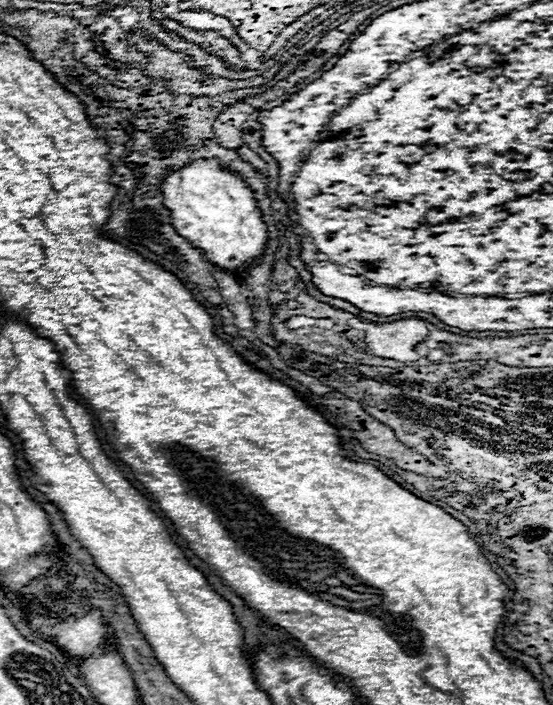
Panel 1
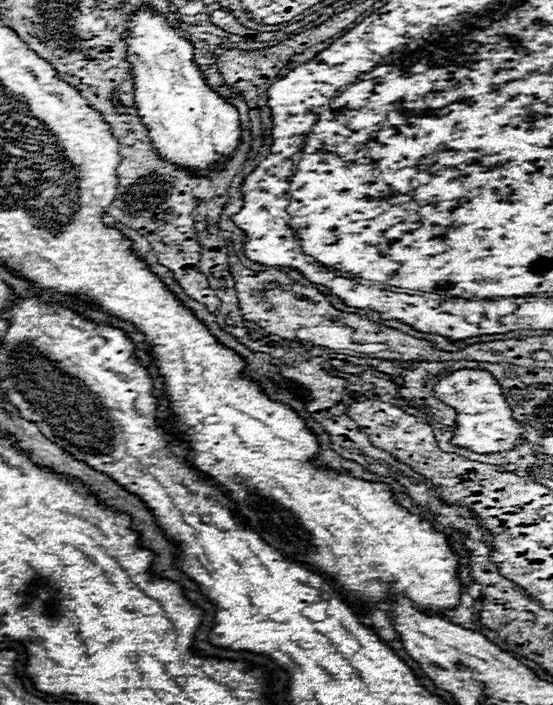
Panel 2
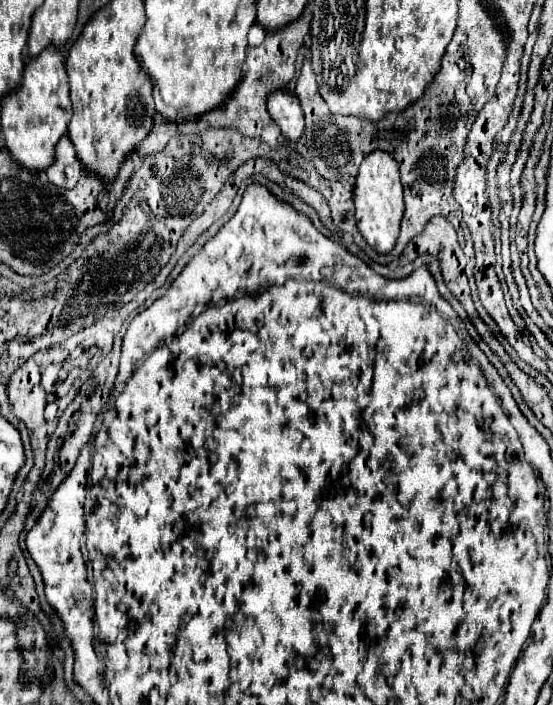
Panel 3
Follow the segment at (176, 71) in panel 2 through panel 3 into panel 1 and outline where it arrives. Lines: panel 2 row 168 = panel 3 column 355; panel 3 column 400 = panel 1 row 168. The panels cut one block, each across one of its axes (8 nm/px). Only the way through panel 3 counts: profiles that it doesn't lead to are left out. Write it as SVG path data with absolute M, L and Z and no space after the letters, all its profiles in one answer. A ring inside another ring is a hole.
M200 160L172 172L160 188L174 230L192 242L206 260L234 276L262 264L268 244L268 228L262 222L252 190L240 176L220 170L218 160Z

